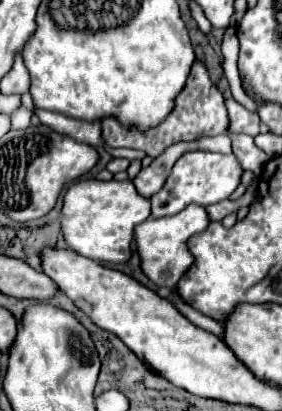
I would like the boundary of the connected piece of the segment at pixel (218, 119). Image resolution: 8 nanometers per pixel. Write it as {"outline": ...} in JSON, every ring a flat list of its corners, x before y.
{"outline":[[195,60,185,86,181,88,181,92,175,98,175,106,173,106,171,114,161,124,147,128,147,130,139,130,139,128,129,128,129,126,119,124,119,120,115,120,113,116,105,116,101,120,101,128,103,128,103,136,105,136,107,146,141,150,141,152,149,154,151,158,155,158,171,144,189,142,189,140,197,140,203,136,227,134,227,110,225,110,221,92,217,90,217,86,211,82,211,78,207,74,205,64,201,60]]}

